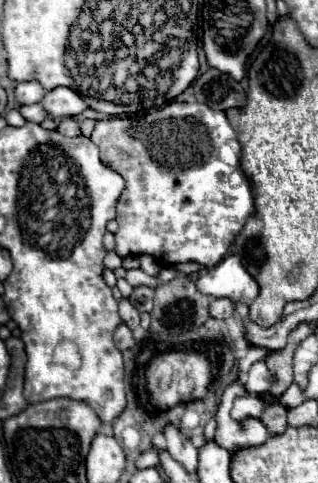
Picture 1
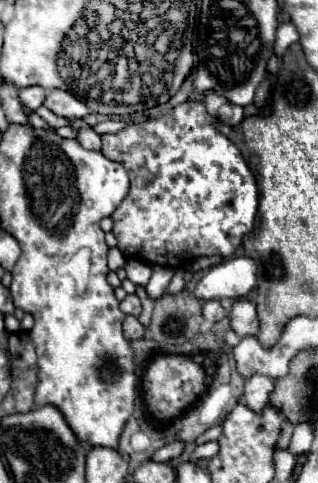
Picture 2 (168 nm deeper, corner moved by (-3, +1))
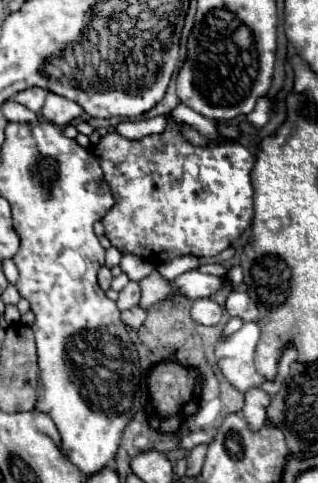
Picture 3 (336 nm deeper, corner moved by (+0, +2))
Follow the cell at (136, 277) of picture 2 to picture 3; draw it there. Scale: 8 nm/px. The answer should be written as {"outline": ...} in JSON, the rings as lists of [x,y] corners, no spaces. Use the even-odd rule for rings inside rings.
{"outline":[[[122,255],[120,269],[122,269],[132,281],[140,281],[140,279],[144,279],[144,277],[152,271],[152,265],[150,265],[148,261],[144,261],[142,257],[136,257],[136,255]]]}

